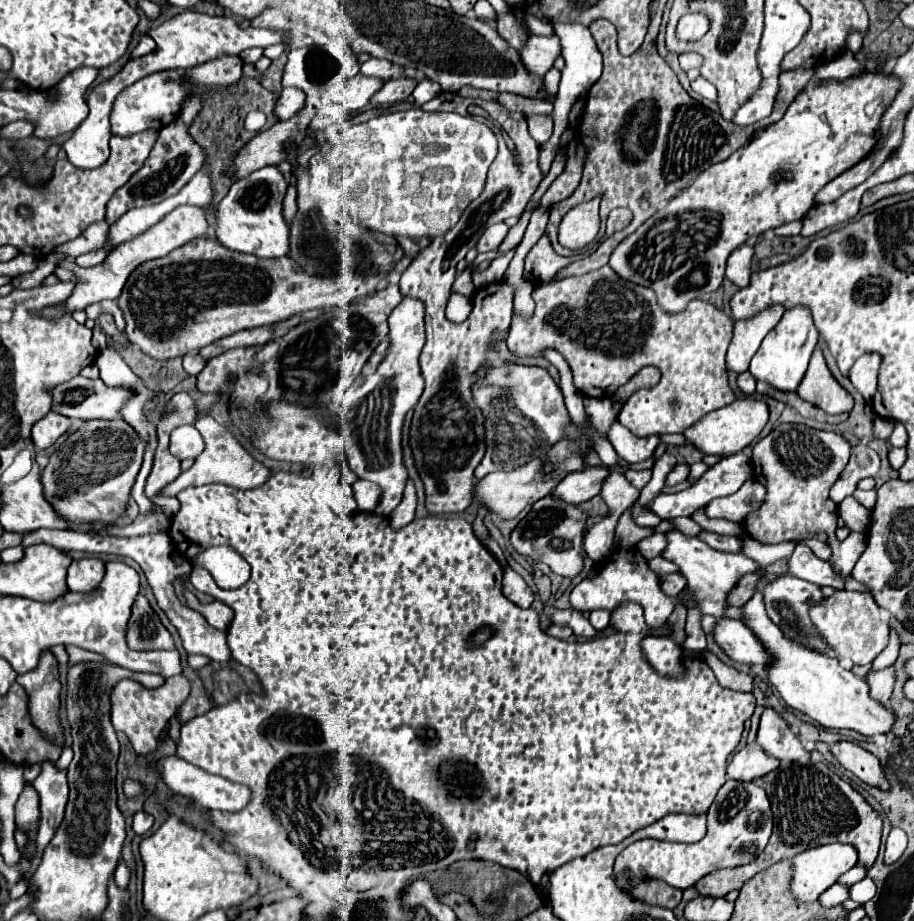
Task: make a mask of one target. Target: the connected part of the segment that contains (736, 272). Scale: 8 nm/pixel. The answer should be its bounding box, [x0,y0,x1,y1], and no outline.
[727,244,755,288]

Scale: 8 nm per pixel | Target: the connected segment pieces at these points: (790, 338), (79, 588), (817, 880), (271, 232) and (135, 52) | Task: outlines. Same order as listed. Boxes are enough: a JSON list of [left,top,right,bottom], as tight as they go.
[[749,306,819,392],[67,558,105,592],[791,844,857,902],[217,166,289,258],[129,36,155,58]]

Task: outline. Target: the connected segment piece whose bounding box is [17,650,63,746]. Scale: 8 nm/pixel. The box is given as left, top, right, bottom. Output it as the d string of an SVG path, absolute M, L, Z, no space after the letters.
M45 650L41 654L39 666L29 674L21 674L17 682L29 694L29 714L33 718L33 724L45 734L45 738L61 746L63 728L57 718L61 682L57 674L57 662L53 662L53 658L49 658L49 652Z

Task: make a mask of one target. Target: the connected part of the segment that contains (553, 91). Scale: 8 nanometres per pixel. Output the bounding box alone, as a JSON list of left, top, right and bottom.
[544,67,561,97]

